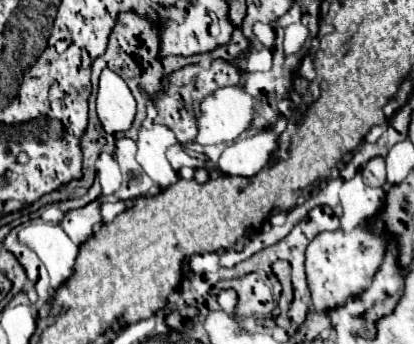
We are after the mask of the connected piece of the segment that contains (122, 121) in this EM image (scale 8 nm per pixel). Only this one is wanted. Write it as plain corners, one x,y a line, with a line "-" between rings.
105,68
101,72
99,96
97,96
97,114
105,132
107,134
127,132
133,124
135,112
137,102
125,80

